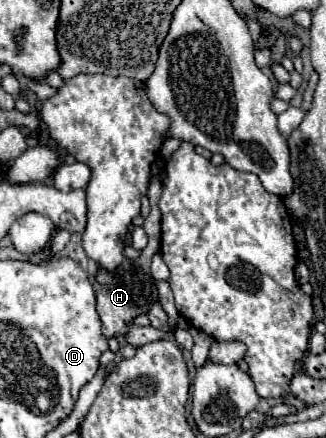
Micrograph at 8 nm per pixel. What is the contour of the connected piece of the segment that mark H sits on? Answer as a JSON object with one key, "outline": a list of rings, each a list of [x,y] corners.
{"outline":[[[163,155],[157,159],[155,167],[153,167],[153,177],[151,177],[151,185],[149,185],[149,201],[151,201],[151,213],[145,219],[145,233],[149,237],[147,247],[143,249],[143,253],[137,259],[125,259],[121,263],[121,267],[117,267],[115,271],[107,271],[107,269],[99,269],[93,281],[93,289],[97,295],[97,313],[101,317],[103,323],[103,335],[105,337],[115,337],[115,335],[123,335],[127,331],[127,323],[131,323],[137,315],[147,313],[151,309],[153,303],[157,303],[157,287],[155,287],[155,279],[149,273],[149,265],[155,253],[159,253],[159,237],[161,237],[161,215],[159,215],[159,197],[161,197],[161,183],[159,183],[159,173],[163,169]]]}

